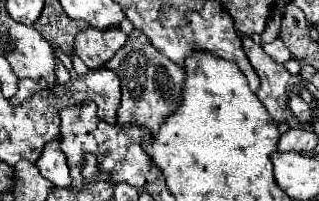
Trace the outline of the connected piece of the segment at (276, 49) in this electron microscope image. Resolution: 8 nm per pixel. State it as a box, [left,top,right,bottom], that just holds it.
[261,38,291,64]

